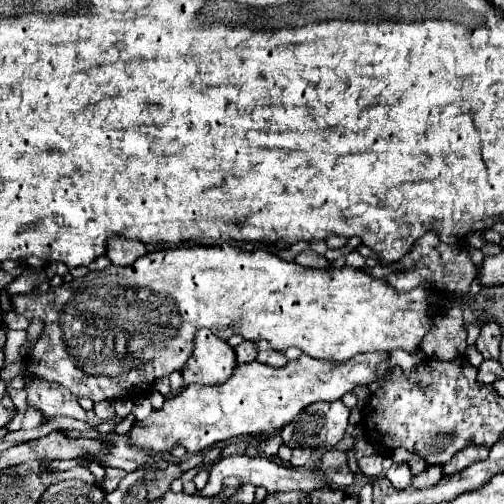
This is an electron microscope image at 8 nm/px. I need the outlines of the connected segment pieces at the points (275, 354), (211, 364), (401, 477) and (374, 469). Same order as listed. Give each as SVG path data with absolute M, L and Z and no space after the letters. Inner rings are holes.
M261 349L259 351L259 357L257 357L259 363L265 363L265 365L271 365L271 367L283 367L287 363L287 357L283 351L275 351L275 349Z
M199 329L195 335L195 351L183 367L185 383L219 385L227 381L237 367L235 351L227 341L215 337L209 329Z
M393 463L391 467L389 467L389 471L385 473L385 477L391 481L391 485L395 487L395 489L405 489L405 487L409 487L409 483L411 483L411 469L409 469L409 465L403 465L403 463Z
M375 453L375 455L369 455L369 457L361 457L359 459L359 469L361 469L361 473L365 477L373 479L373 477L379 477L381 475L381 471L383 471L381 463L383 463L383 457Z

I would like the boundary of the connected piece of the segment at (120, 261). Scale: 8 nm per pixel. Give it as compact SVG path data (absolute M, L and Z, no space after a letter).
M113 237L107 247L107 257L117 267L129 267L137 257L145 255L147 249L141 241L123 241L123 237Z

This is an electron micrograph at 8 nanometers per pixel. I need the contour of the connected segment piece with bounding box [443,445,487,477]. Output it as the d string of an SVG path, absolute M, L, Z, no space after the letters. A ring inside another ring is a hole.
M467 447L467 449L461 449L459 453L455 453L455 457L443 465L443 475L445 477L451 477L451 475L457 475L461 473L463 469L471 467L475 461L481 461L483 457L487 457L487 447Z

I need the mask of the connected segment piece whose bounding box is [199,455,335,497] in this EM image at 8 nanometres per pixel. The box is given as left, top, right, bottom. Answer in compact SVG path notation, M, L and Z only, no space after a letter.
M231 455L231 457L223 457L219 463L213 465L213 469L209 471L209 481L205 485L203 491L199 491L199 495L207 497L207 495L215 495L223 489L223 479L225 477L237 477L241 483L253 483L257 487L265 487L269 493L275 491L315 491L315 489L323 489L323 487L333 487L335 485L331 481L327 481L323 475L313 473L313 471L303 471L303 469L291 469L283 463L275 463L267 457L249 457L249 455Z

